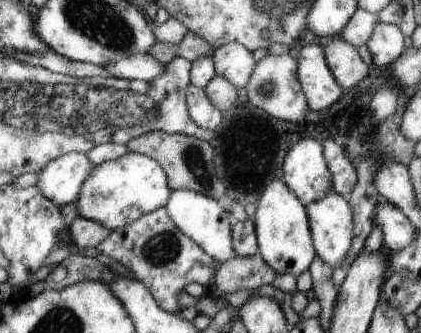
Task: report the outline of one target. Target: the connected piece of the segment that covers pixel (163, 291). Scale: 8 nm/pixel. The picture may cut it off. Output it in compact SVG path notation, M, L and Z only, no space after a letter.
M160 207L124 228L113 230L100 244L94 246L98 253L126 266L133 276L143 282L157 299L158 304L170 314L178 315L178 294L186 284L198 282L208 286L215 276L216 260L205 249L198 246L169 217L166 207Z

